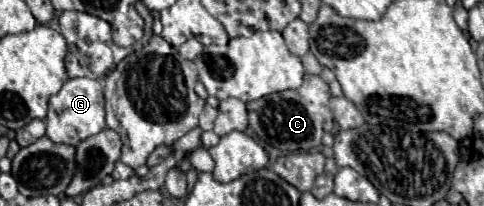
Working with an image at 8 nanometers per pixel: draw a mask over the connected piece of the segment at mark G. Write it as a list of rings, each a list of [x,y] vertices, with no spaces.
[[[68,79],[62,89],[54,97],[50,97],[46,115],[46,137],[50,141],[78,145],[82,139],[100,133],[104,127],[104,93],[98,79]]]

